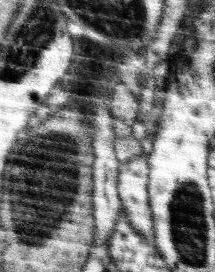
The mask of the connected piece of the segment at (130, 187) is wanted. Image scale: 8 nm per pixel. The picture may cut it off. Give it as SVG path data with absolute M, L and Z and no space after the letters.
M136 155L129 162L121 162L117 188L127 220L154 246L153 219L148 201L148 172L148 160L141 156Z

